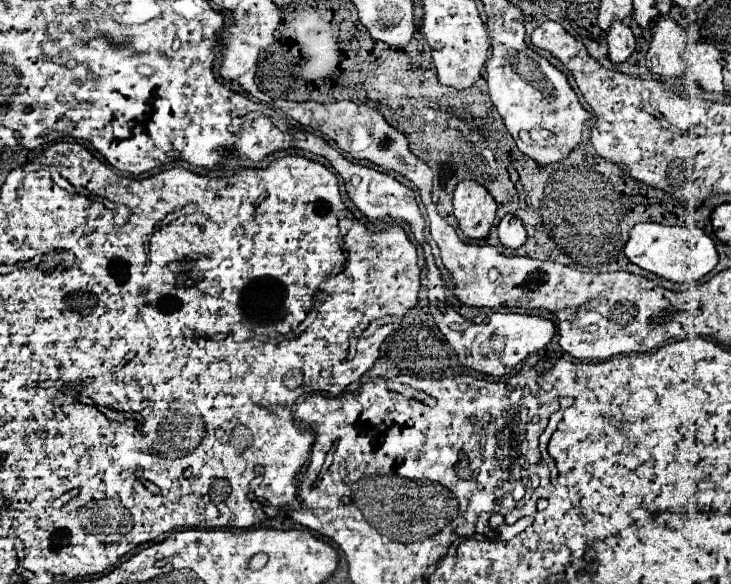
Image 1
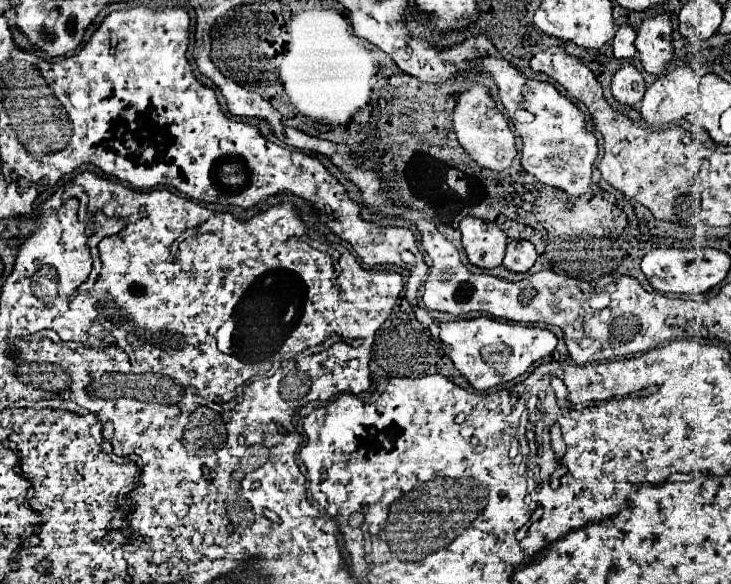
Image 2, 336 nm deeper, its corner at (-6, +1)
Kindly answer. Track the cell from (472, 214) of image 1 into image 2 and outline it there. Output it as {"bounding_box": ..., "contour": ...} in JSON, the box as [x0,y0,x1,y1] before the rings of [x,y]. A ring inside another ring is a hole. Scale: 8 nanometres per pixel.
{"bounding_box":[460,218,506,268],"contour":[[[464,218],[460,224],[462,246],[470,264],[478,268],[496,268],[504,260],[506,234],[490,222]]]}

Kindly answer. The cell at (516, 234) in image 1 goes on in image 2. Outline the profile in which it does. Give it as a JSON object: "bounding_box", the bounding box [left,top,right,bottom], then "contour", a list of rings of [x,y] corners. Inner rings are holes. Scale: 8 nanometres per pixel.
{"bounding_box":[504,240,536,272],"contour":[[[512,240],[506,248],[506,256],[504,256],[504,266],[512,272],[528,272],[536,262],[536,250],[528,240],[516,242]]]}

